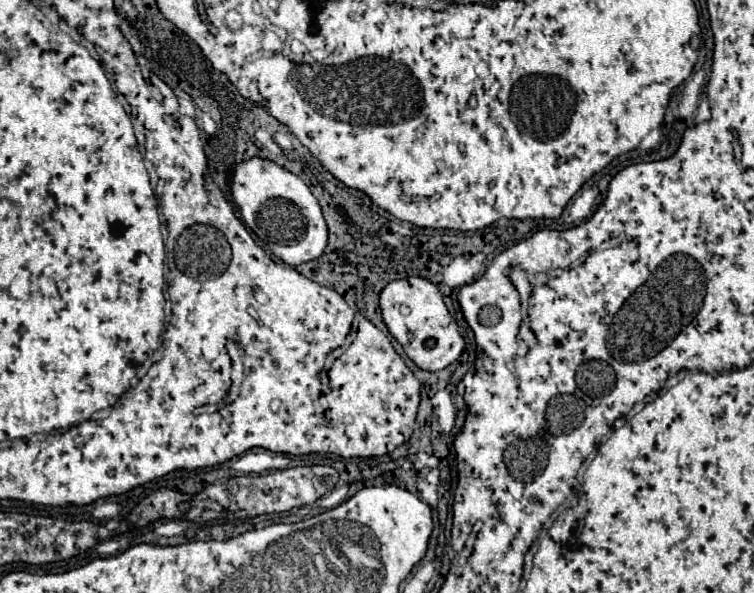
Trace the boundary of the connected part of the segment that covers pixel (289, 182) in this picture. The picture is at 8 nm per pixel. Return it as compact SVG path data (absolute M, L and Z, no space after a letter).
M251 157L235 167L229 189L243 223L255 231L283 263L295 267L321 257L327 247L327 225L317 199L297 175L285 171L271 159Z

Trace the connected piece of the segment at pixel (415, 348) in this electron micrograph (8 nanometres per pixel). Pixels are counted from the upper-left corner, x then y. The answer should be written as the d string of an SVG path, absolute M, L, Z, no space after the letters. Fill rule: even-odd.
M407 277L391 281L381 291L381 315L389 333L401 343L405 355L425 371L441 371L463 353L465 341L455 319L449 315L441 291L423 277Z

